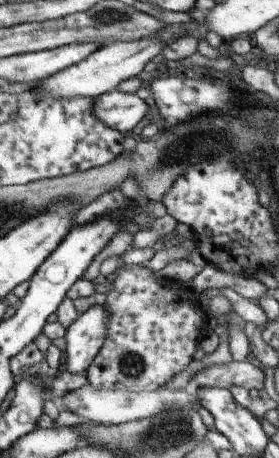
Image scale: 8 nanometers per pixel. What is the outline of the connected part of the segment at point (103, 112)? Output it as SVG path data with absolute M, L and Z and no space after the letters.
M118 90L101 94L94 100L94 114L108 128L130 134L148 113L148 102L136 93L123 93Z

